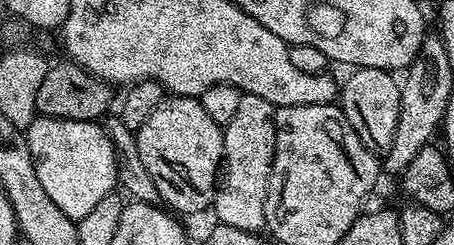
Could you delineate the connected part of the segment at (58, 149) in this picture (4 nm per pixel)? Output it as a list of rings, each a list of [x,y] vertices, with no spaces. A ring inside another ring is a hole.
[[[36,115],[34,122],[25,129],[25,135],[41,186],[70,220],[78,222],[85,218],[101,198],[116,191],[119,165],[113,142],[102,123]]]

